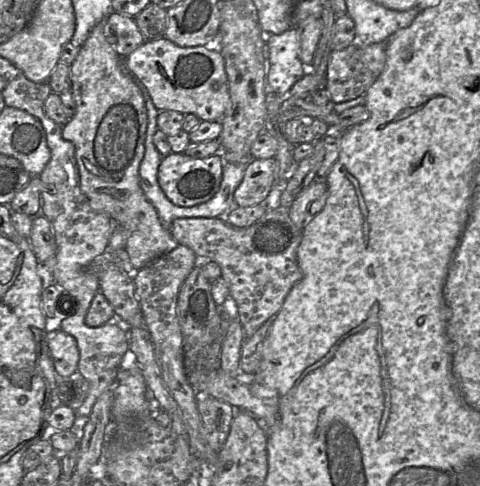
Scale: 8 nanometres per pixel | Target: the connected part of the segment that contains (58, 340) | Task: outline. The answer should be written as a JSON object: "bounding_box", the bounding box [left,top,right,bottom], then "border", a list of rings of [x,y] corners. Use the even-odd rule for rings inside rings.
{"bounding_box":[46,330,79,379],"border":[[[54,330],[47,331],[46,341],[59,379],[69,378],[77,370],[79,362],[76,339],[61,330]]]}

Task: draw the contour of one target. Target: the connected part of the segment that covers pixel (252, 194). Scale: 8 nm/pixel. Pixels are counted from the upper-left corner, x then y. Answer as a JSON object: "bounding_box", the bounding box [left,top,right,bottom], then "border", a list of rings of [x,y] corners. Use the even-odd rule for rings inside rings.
{"bounding_box":[233,158,276,207],"border":[[[275,158],[251,159],[245,164],[244,176],[233,193],[236,206],[247,207],[262,203],[276,181]]]}

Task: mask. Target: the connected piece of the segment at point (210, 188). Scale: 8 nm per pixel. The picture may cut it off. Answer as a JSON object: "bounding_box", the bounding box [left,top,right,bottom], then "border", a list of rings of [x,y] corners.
{"bounding_box":[157,152,224,207],"border":[[[218,152],[205,158],[192,158],[182,153],[170,153],[162,157],[157,180],[166,197],[175,205],[191,207],[210,200],[218,191],[224,158]]]}

